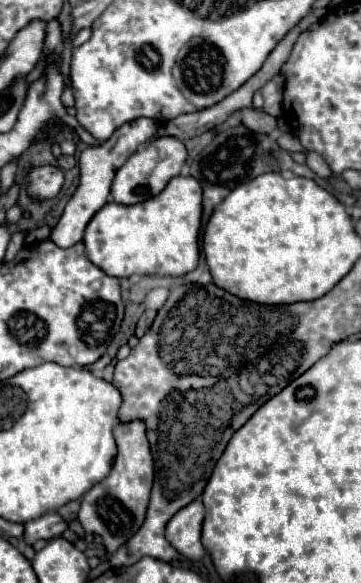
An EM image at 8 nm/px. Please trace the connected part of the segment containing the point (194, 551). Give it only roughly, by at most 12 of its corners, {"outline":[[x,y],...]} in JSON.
{"outline":[[204,506],[180,508],[166,524],[166,540],[200,560]]}

